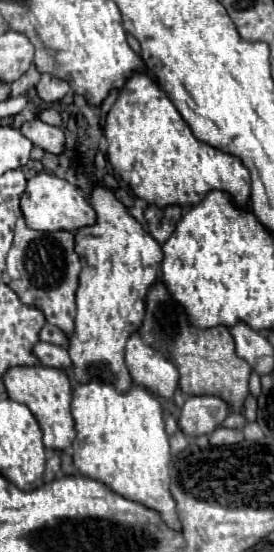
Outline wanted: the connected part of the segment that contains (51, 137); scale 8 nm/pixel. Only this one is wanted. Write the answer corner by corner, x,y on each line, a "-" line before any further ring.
40,119
28,121
20,129
36,147
60,155
64,151
64,131
60,127
52,127

